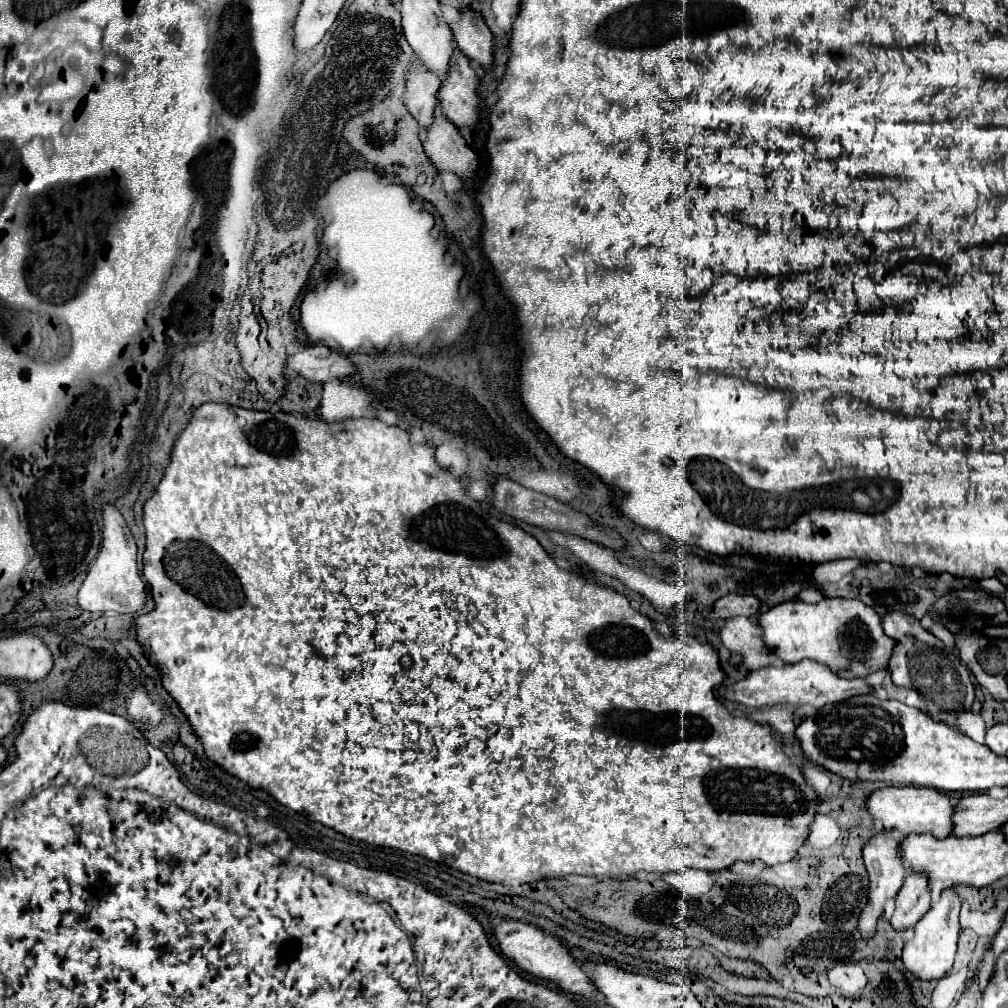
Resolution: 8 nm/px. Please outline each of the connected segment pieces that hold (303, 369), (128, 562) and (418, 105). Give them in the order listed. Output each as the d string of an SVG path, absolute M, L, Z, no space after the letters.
M325 345L305 347L303 351L291 353L287 357L287 365L301 377L317 383L343 379L357 373L357 367L345 355L331 351Z
M107 505L103 511L103 543L97 561L91 565L89 575L79 589L79 605L93 615L117 613L123 617L135 617L145 609L147 603L147 587L137 569L137 545L135 539L123 519L123 515Z
M415 63L415 67L409 71L405 105L409 113L417 119L421 129L431 127L435 115L441 113L437 99L439 87L441 87L441 79L431 71L427 71L421 63Z

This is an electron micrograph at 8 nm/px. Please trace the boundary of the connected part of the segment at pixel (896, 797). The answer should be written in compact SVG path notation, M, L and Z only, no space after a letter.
M885 787L875 791L867 801L869 813L873 813L875 819L883 823L883 829L897 835L909 835L909 833L931 833L939 839L945 839L953 831L953 807L955 803L951 797L937 789L929 787Z

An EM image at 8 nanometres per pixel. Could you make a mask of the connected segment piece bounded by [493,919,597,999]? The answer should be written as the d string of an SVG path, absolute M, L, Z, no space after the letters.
M507 919L507 921L499 923L499 925L495 925L493 935L495 935L501 951L509 959L513 959L523 971L527 971L527 973L531 973L533 977L539 977L539 979L549 979L549 981L557 983L563 991L579 993L579 995L583 995L587 999L595 997L595 991L597 991L595 985L585 975L585 971L575 963L571 953L561 945L561 941L557 937L547 935L539 927L533 927L533 925L521 923L521 921L513 921L513 919Z

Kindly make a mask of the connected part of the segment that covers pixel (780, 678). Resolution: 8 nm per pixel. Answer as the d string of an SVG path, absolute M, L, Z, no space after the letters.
M799 661L795 665L769 665L757 671L751 671L743 681L731 685L731 687L721 687L719 695L723 699L747 705L747 707L771 707L771 705L813 705L813 707L823 707L823 705L833 705L847 701L855 695L865 695L873 693L873 687L865 683L865 679L843 679L837 673L833 673L827 665L815 663L815 661Z

